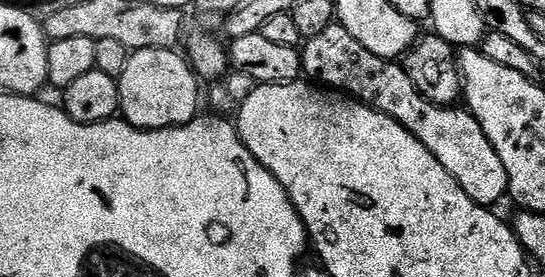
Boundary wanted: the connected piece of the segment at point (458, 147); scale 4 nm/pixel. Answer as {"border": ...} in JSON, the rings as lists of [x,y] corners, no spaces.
{"border":[[[335,22],[327,26],[323,34],[315,34],[315,38],[305,40],[300,53],[301,71],[310,81],[320,82],[326,89],[348,94],[362,104],[369,104],[395,118],[399,126],[411,130],[411,134],[415,134],[415,138],[419,138],[419,142],[423,142],[423,146],[439,158],[439,166],[443,166],[443,170],[447,170],[447,174],[463,186],[467,198],[486,206],[497,206],[493,204],[506,199],[509,190],[507,170],[472,112],[461,106],[432,104],[418,90],[415,82],[407,78],[400,63],[379,58],[371,54],[371,50],[359,46],[342,24]]]}

